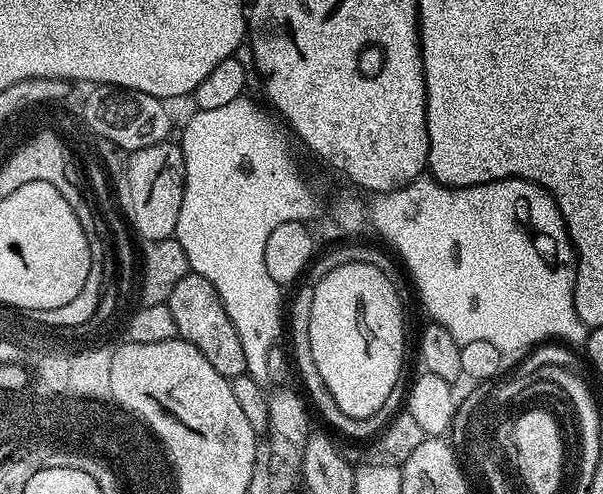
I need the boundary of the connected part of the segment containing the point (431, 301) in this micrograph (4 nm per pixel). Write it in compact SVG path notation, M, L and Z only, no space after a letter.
M418 179L390 193L378 193L372 200L367 205L372 228L374 225L381 232L407 273L409 268L417 293L433 316L430 318L451 331L458 343L469 337L481 337L485 317L513 313L513 317L525 317L525 346L529 350L548 337L562 337L569 345L586 344L587 327L575 311L577 252L565 230L559 207L540 185L506 179L451 189L432 179Z

